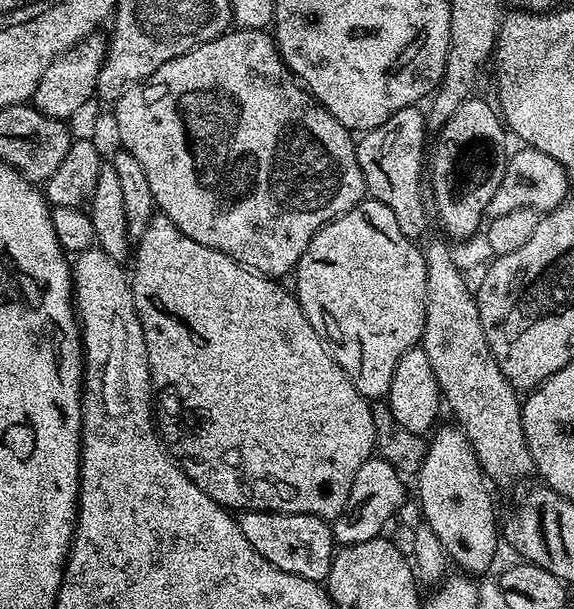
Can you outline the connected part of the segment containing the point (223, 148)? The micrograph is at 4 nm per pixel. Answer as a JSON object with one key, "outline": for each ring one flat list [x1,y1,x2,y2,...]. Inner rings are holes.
{"outline":[[240,28,217,36,215,40,204,42,176,58,172,62,164,62,160,70,156,70,140,84,133,84,120,99,113,105,112,115,116,120,119,136,122,139,121,147,144,166,144,175,148,177,148,186,152,186,154,203,161,215,168,217,188,238,208,246,212,250,220,250,228,254,253,272,260,272,271,278,286,278,297,269,304,250,312,242,312,238,322,227,335,216,352,210,367,195,364,174,360,170,358,149,355,137,350,129,345,128,322,104,318,103,305,87,296,79,293,72,282,61,278,52,278,45,274,43,273,35,261,28]]}

